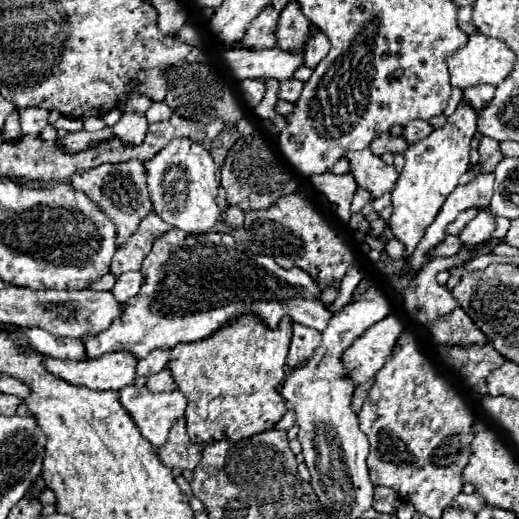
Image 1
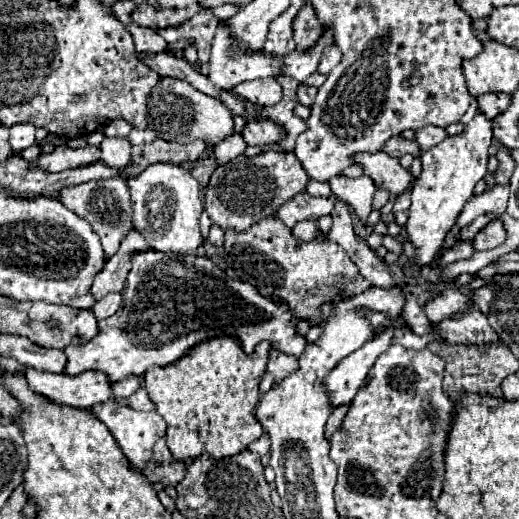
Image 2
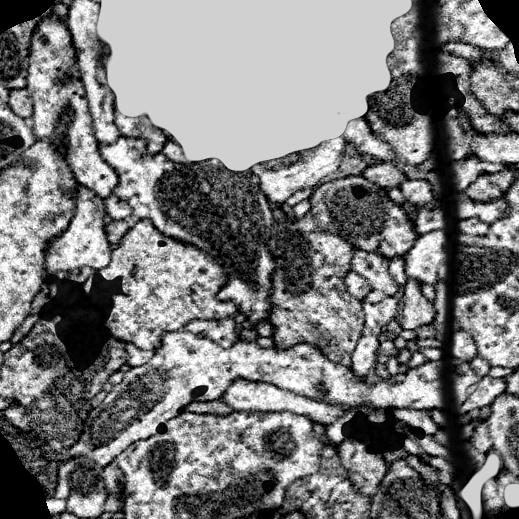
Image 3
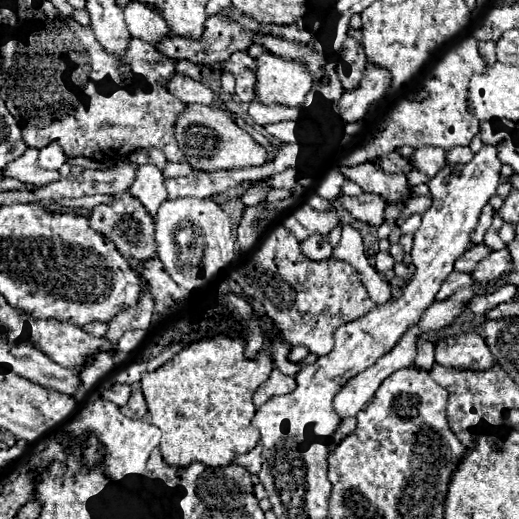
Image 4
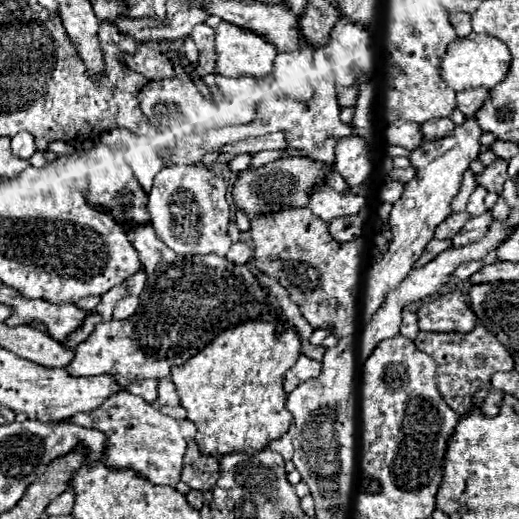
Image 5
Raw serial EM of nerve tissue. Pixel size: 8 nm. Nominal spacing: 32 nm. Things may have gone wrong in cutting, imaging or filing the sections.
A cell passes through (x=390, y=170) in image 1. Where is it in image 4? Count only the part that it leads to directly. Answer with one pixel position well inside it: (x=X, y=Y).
(x=394, y=189)

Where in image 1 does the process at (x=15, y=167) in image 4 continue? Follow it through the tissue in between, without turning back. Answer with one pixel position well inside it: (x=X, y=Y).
(x=12, y=131)

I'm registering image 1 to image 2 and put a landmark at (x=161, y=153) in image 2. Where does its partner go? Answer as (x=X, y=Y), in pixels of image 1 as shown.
(x=179, y=131)

